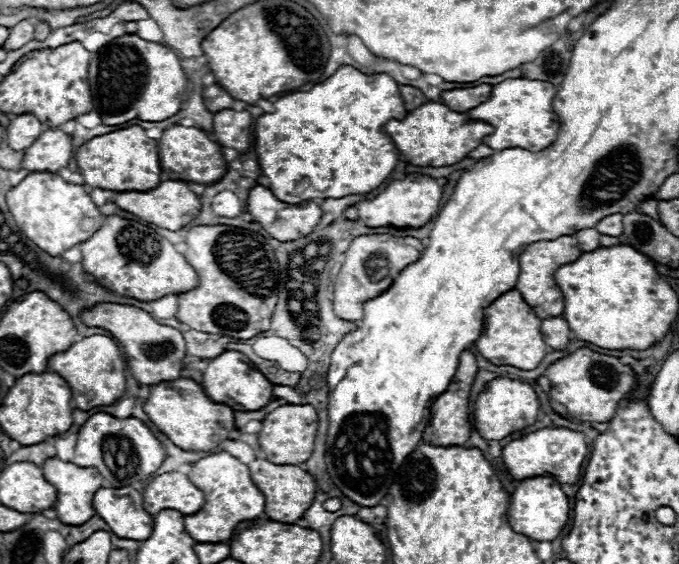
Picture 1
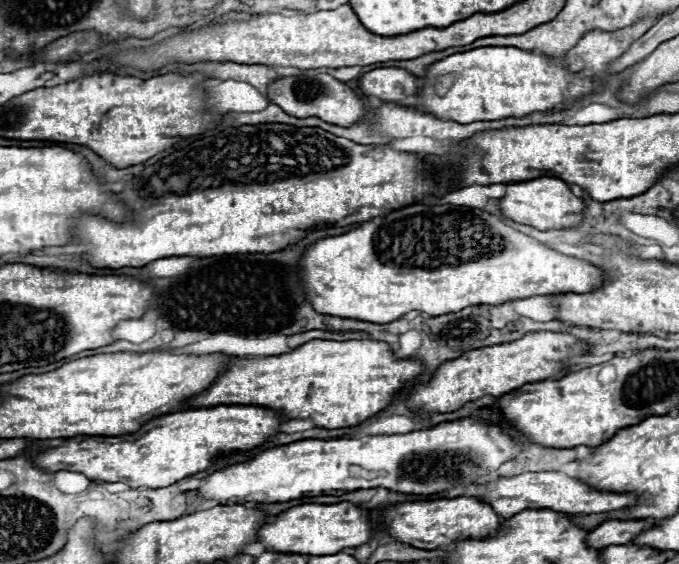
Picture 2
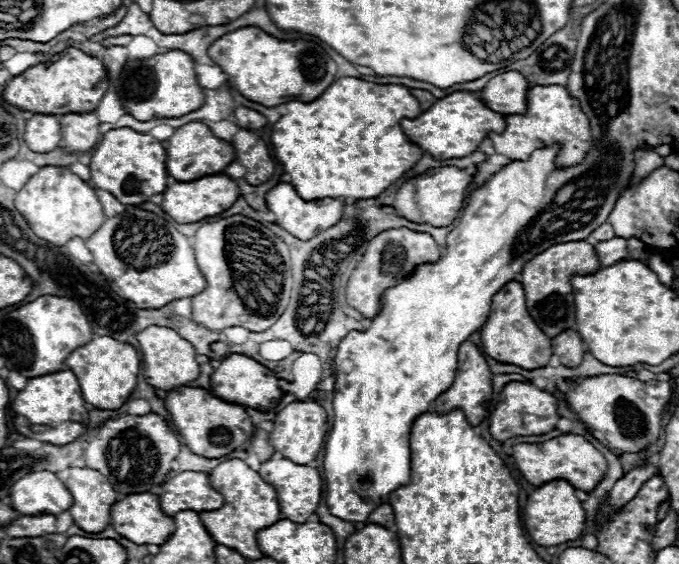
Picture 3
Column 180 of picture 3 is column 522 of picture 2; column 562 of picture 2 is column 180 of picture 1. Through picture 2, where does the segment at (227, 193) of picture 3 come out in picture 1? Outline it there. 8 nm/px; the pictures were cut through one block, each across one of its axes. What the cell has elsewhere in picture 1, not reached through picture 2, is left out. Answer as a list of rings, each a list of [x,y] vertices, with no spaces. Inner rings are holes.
[[[166,180],[160,182],[156,188],[146,190],[146,192],[138,192],[138,190],[124,190],[124,192],[116,192],[112,202],[126,210],[132,212],[134,216],[152,222],[160,228],[168,228],[172,232],[184,228],[192,218],[196,218],[196,214],[200,212],[200,200],[198,196],[188,188],[188,182],[180,182],[180,180]]]

